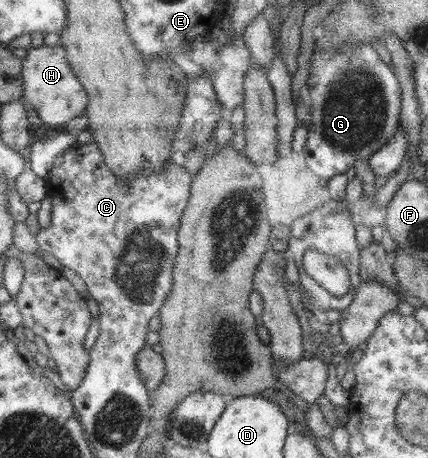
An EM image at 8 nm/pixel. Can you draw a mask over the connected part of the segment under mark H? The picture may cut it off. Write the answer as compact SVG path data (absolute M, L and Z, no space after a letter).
M45 42L38 48L30 48L22 58L24 77L24 100L35 109L37 115L49 127L60 128L69 121L86 115L88 91L80 82L72 64L68 62L68 51L60 42Z

